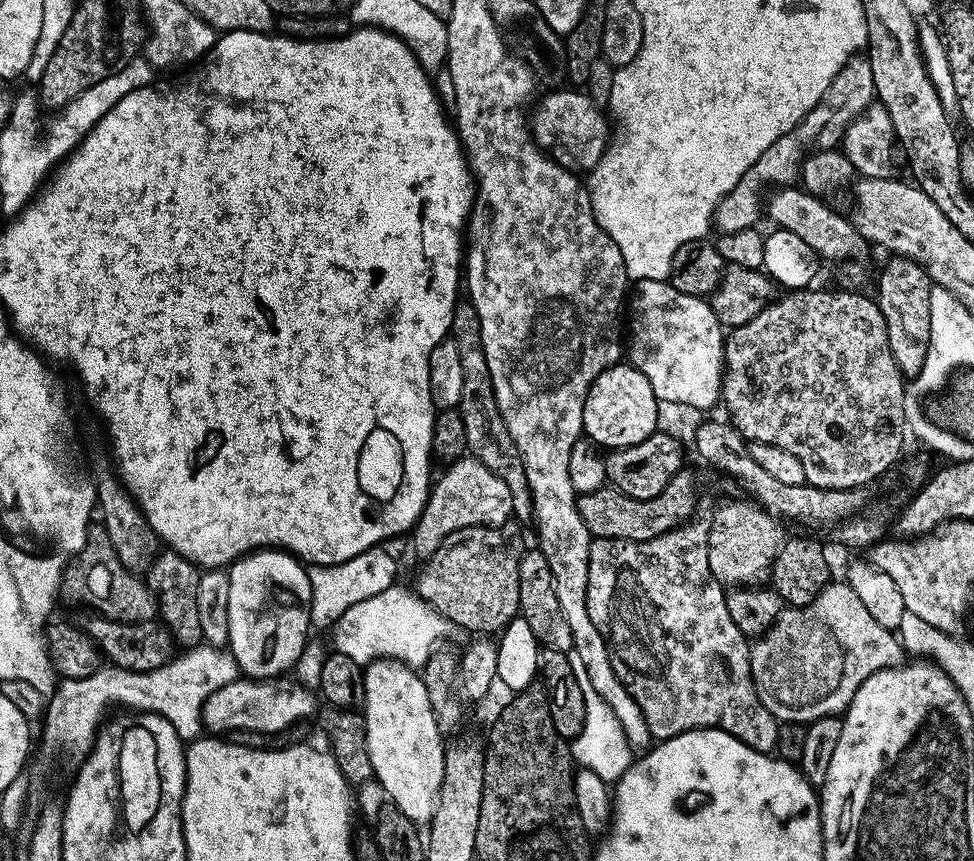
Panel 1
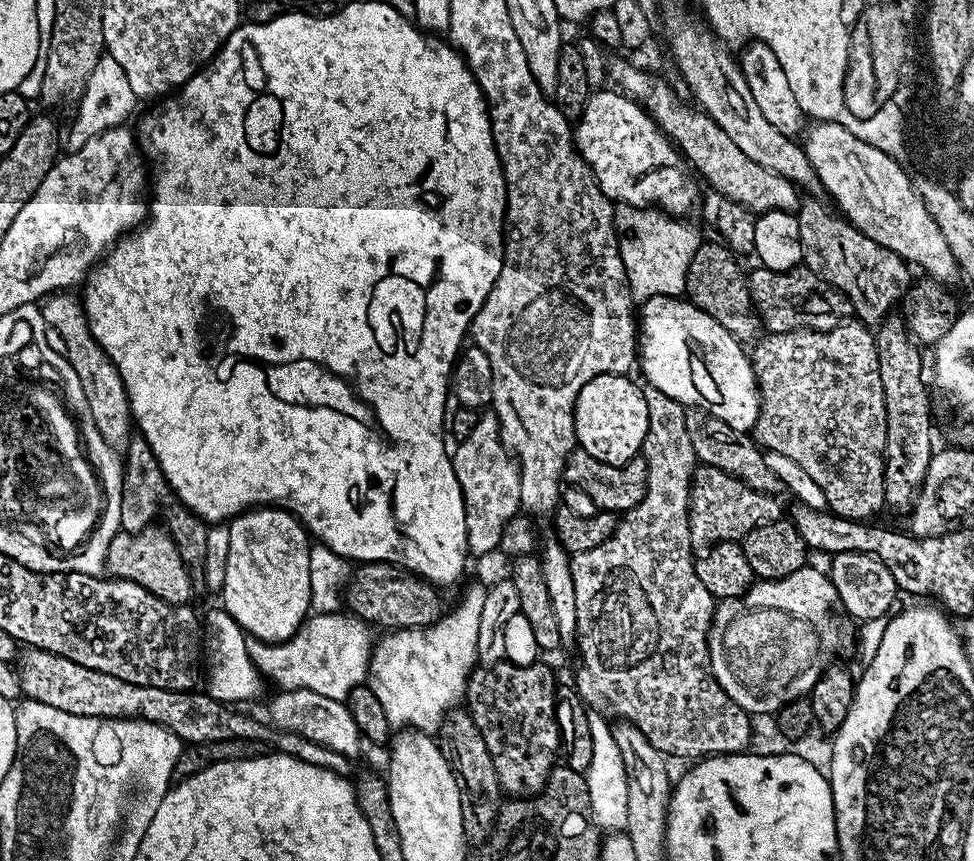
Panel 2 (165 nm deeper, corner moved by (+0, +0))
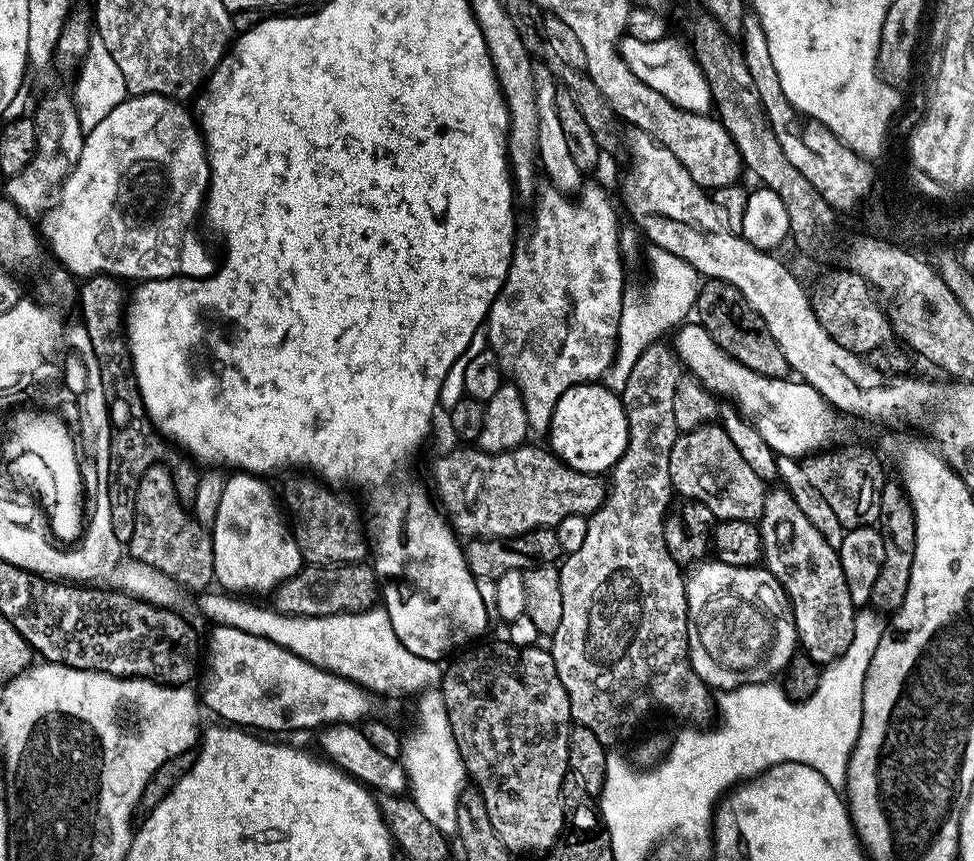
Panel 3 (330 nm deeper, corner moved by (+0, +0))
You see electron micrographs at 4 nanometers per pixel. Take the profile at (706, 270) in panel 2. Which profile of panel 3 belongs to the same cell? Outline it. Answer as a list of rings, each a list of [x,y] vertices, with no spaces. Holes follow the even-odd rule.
[[[721,280],[701,283],[694,316],[710,334],[710,338],[714,338],[714,342],[718,342],[718,346],[722,346],[726,354],[730,354],[730,358],[742,362],[742,366],[748,366],[750,370],[754,370],[754,374],[780,379],[789,375],[786,354],[778,350],[778,342],[774,342],[762,317],[744,301],[742,294],[734,286]]]

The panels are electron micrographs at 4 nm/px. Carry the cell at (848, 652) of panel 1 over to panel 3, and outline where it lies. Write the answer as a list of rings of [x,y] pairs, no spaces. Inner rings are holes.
[[[712,558],[697,563],[687,573],[684,585],[688,607],[688,661],[694,674],[709,689],[767,684],[779,677],[797,655],[796,623],[788,595],[767,568],[726,566]]]

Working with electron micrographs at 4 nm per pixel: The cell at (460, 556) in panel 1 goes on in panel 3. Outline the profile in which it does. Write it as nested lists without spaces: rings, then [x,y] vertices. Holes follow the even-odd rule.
[[[310,564],[301,567],[271,593],[271,607],[287,616],[337,616],[343,612],[365,612],[378,600],[375,567],[358,564]]]

